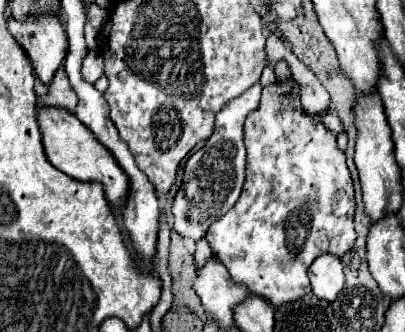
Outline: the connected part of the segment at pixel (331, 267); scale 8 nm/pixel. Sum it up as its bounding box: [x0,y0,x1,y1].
[308,255,344,301]

